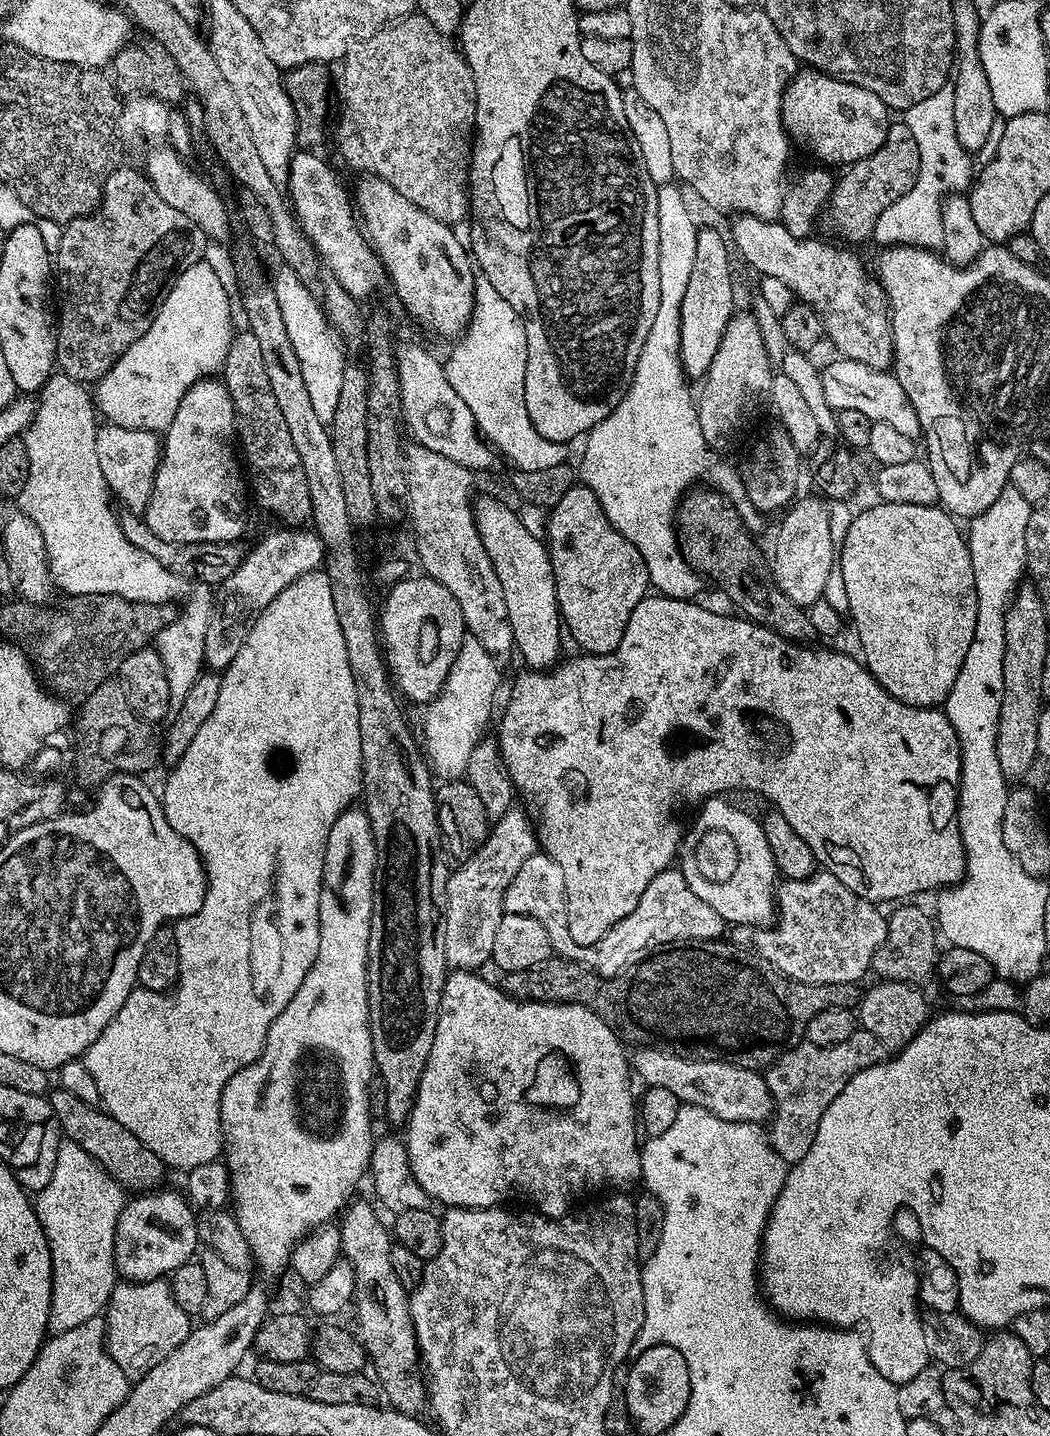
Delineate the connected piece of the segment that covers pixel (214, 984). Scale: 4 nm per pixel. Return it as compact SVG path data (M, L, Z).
M317 570L298 578L266 610L260 613L257 620L251 621L248 637L244 639L242 650L238 650L238 658L230 662L228 668L223 669L220 676L220 689L218 690L218 703L214 706L214 714L202 722L194 742L190 742L186 754L171 767L172 772L162 791L162 803L166 822L174 826L174 830L182 838L186 838L200 851L200 859L204 861L204 870L208 873L208 893L204 895L202 910L193 916L185 916L175 925L174 931L178 942L178 966L180 978L171 994L155 992L149 988L135 987L126 998L122 1010L114 1014L110 1026L98 1034L98 1038L88 1047L82 1059L98 1085L100 1104L106 1109L109 1116L116 1119L135 1138L140 1139L153 1154L169 1169L181 1168L187 1170L194 1166L206 1166L206 1162L221 1159L224 1151L224 1131L220 1121L219 1108L172 1108L172 1100L164 1100L164 1096L172 1096L172 1084L168 1084L168 1076L160 1080L160 1064L164 1060L172 1060L172 1052L164 1056L164 1044L160 1044L160 1028L156 1024L164 1024L164 1020L156 1020L156 1012L166 1008L169 1012L183 1008L204 1008L208 1020L216 1016L216 1024L228 1024L224 1032L232 1032L232 1068L242 1070L250 1066L262 1054L266 1034L278 1016L297 994L310 966L318 954L320 941L320 923L318 922L318 902L321 901L321 886L324 884L324 855L326 842L330 838L330 830L334 822L347 809L353 807L361 799L364 782L364 763L362 762L362 738L358 726L358 694L354 686L354 674L350 674L350 658L346 654L346 638L342 638L342 626L338 626L338 614L334 610L332 597L332 580L327 571Z

